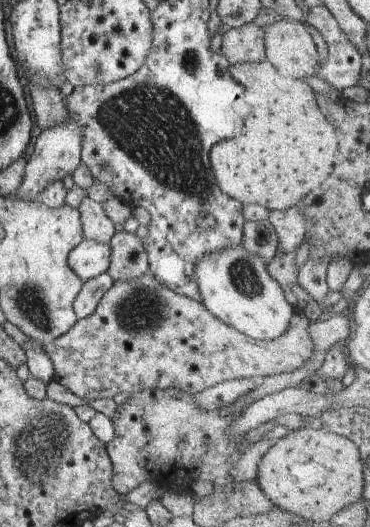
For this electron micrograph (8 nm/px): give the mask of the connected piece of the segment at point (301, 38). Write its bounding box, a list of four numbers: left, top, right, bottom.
[265,18,320,79]

